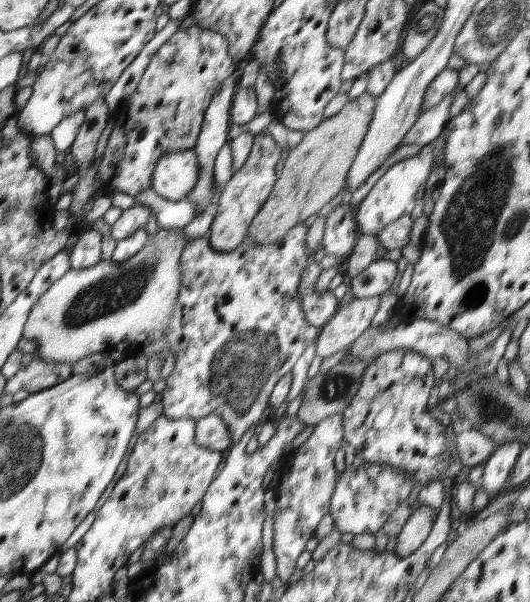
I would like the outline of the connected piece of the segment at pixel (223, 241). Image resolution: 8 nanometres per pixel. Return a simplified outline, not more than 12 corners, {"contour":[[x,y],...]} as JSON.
{"contour":[[257,133],[218,193],[207,237],[216,252],[244,242],[278,179],[283,155]]}

